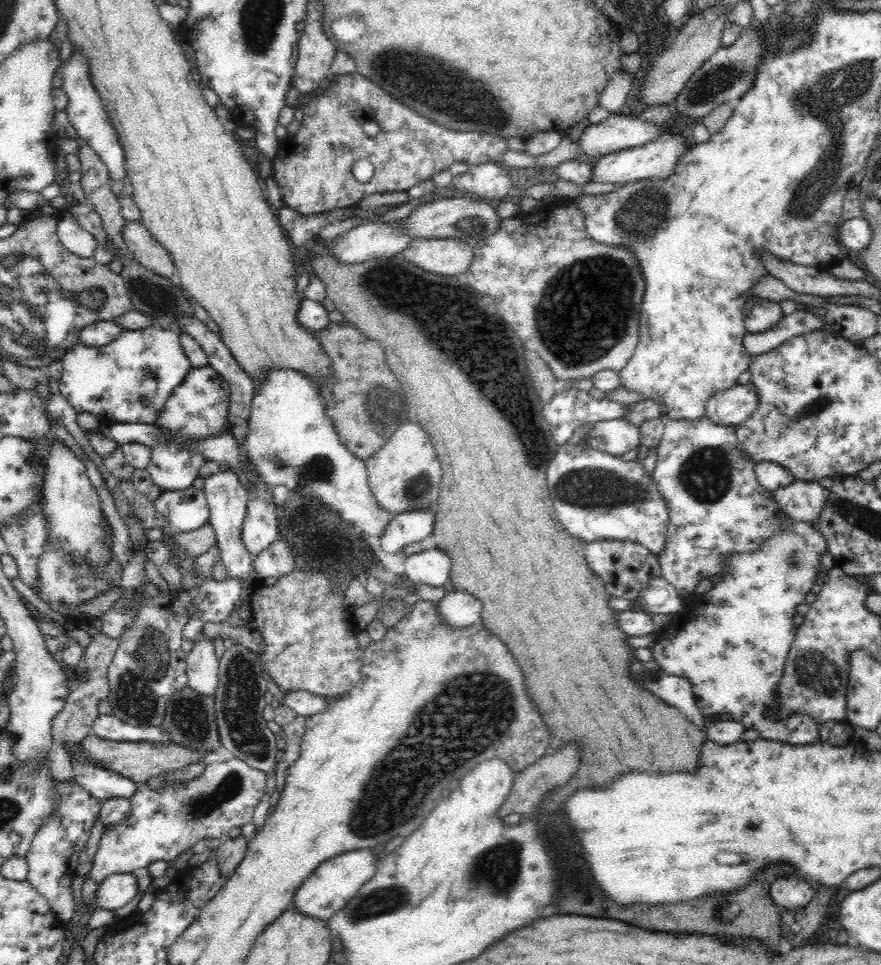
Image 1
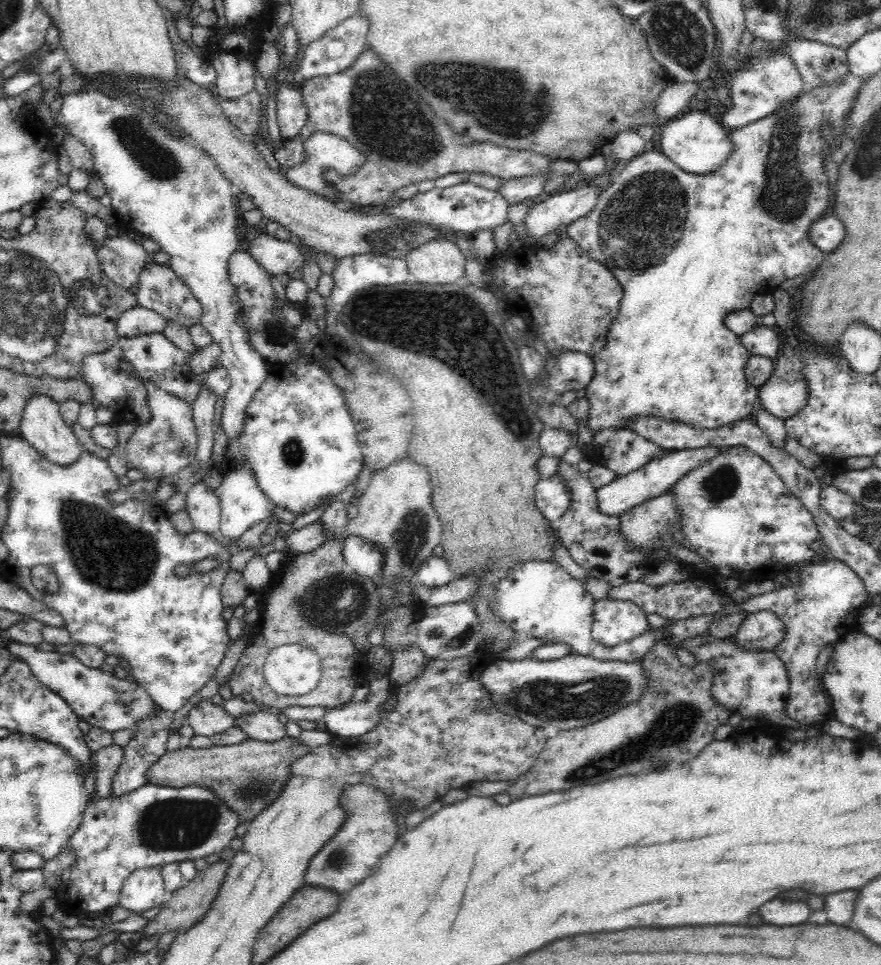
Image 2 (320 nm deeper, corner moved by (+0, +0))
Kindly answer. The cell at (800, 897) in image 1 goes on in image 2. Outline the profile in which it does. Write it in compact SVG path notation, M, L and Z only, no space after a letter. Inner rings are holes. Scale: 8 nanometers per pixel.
M770 900L764 904L758 912L764 922L774 926L794 926L802 924L810 916L810 908L804 902L782 902L782 900Z

